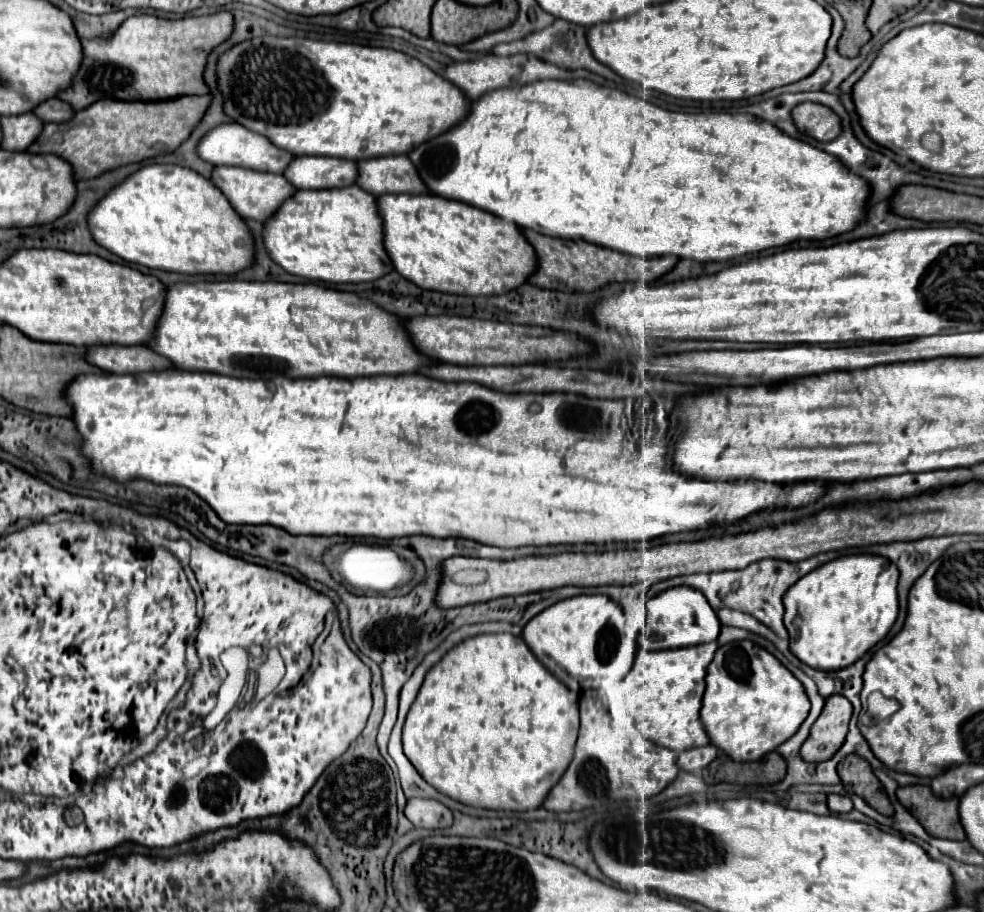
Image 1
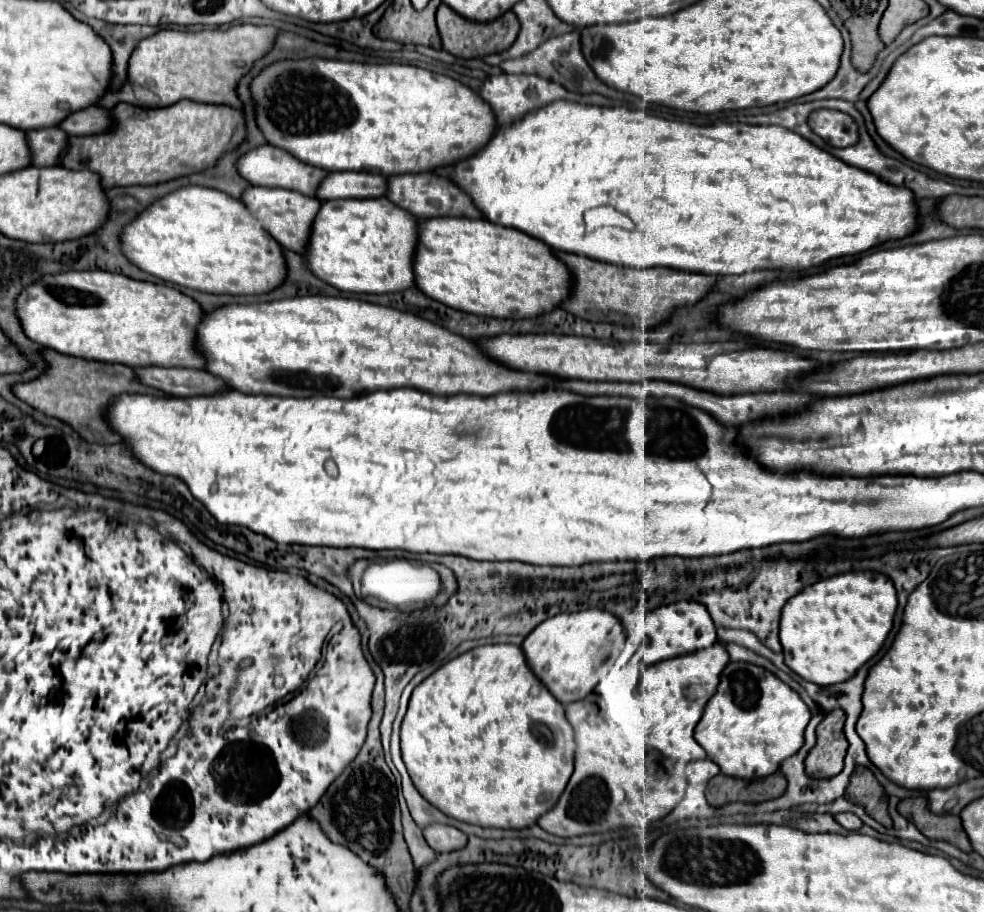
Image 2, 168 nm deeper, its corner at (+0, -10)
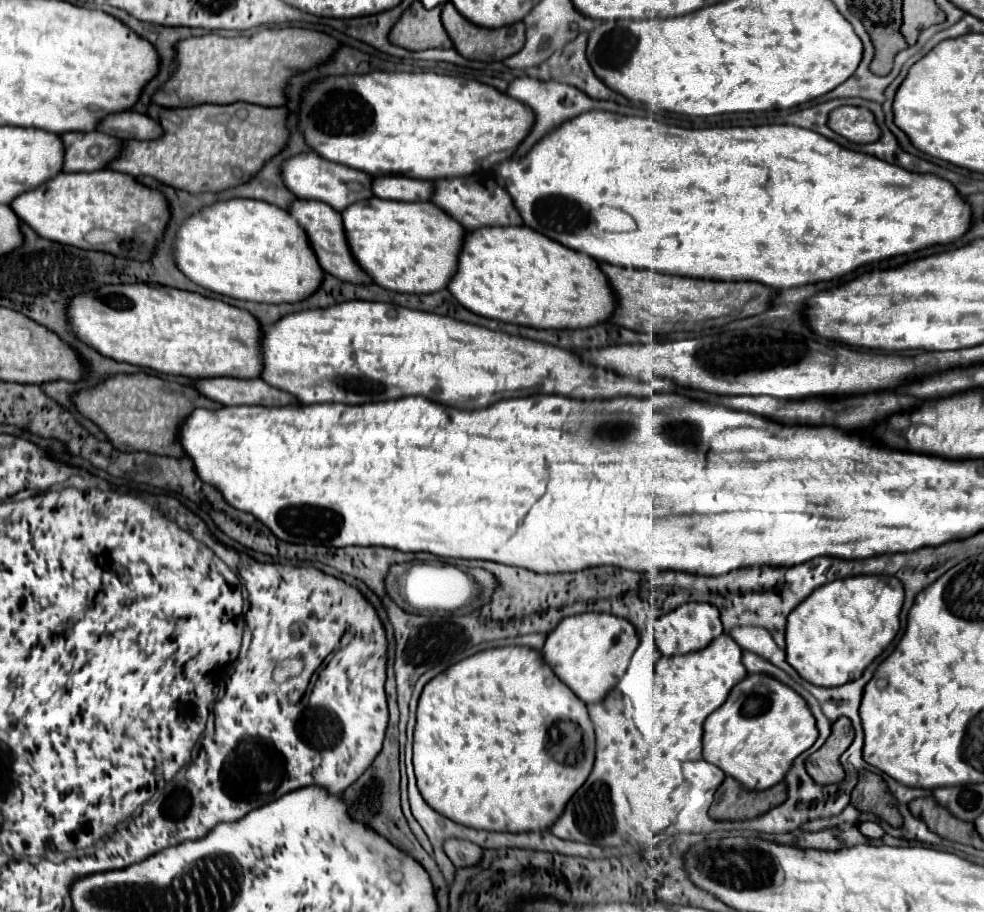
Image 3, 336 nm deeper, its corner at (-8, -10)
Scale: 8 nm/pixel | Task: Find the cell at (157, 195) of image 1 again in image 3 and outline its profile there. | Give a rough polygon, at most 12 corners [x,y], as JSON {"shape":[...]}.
{"shape":[[260,200],[216,202],[174,244],[196,284],[300,302],[324,282],[304,228]]}

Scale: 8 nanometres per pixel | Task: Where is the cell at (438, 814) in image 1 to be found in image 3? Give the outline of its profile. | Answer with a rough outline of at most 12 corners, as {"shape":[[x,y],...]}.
{"shape":[[446,840],[444,852],[456,868],[482,860],[482,848],[466,840]]}

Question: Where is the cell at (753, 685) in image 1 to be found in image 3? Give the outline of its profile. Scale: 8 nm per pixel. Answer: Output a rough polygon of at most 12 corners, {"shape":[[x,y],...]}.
{"shape":[[750,674],[704,722],[702,758],[748,790],[818,738],[804,698]]}

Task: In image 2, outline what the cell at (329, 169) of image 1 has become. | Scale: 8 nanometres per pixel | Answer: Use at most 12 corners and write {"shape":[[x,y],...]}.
{"shape":[[330,172],[316,188],[318,200],[380,198],[384,176]]}

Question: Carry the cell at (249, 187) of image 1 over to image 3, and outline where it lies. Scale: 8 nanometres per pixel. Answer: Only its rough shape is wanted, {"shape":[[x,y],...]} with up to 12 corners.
{"shape":[[316,200],[290,206],[318,262],[350,284],[372,284],[350,252],[340,212]]}

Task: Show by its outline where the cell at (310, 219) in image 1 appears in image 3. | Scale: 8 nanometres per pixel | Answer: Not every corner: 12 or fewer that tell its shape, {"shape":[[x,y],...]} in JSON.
{"shape":[[370,198],[342,218],[382,288],[448,288],[468,230],[436,204]]}

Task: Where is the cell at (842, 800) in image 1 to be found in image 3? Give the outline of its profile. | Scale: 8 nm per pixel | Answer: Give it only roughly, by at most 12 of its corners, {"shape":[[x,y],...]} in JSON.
{"shape":[[862,822],[858,828],[866,838],[882,838],[876,822]]}

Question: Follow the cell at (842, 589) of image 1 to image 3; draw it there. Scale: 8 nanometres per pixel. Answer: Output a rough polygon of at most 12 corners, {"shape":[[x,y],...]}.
{"shape":[[854,576],[812,592],[786,624],[810,684],[862,676],[894,640],[904,588]]}

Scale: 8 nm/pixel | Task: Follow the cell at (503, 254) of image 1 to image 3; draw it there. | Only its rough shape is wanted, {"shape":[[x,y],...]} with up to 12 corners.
{"shape":[[528,226],[468,232],[448,284],[474,314],[576,330],[616,296]]}

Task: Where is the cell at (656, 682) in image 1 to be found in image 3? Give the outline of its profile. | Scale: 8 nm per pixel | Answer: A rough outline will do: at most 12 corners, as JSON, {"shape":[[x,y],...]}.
{"shape":[[720,634],[660,656],[666,752],[702,758],[702,724],[748,676]]}

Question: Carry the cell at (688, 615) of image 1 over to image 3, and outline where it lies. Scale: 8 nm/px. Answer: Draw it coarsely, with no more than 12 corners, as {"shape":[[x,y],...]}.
{"shape":[[682,604],[656,618],[662,656],[696,652],[722,634],[718,608]]}

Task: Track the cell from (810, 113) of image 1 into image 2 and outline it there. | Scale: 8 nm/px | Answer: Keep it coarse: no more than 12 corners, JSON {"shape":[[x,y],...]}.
{"shape":[[816,110],[808,124],[836,148],[858,140],[854,120],[838,110]]}

